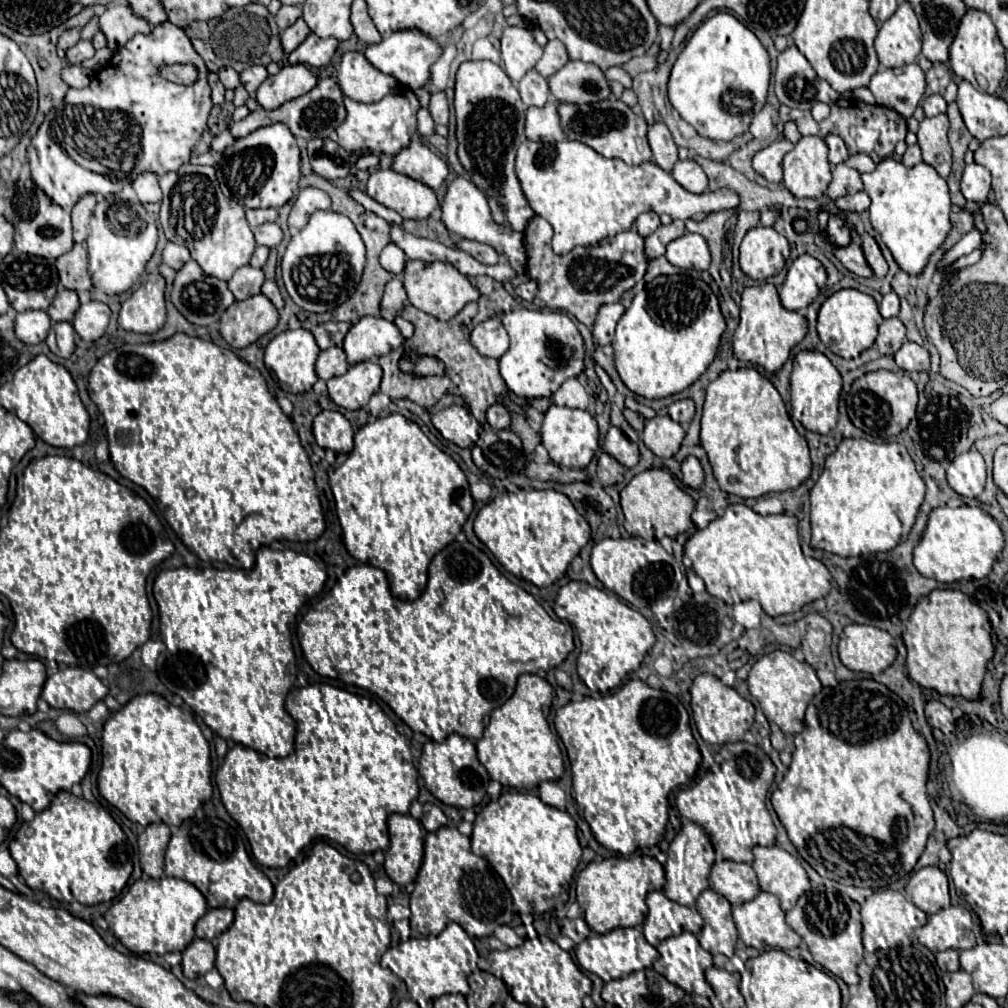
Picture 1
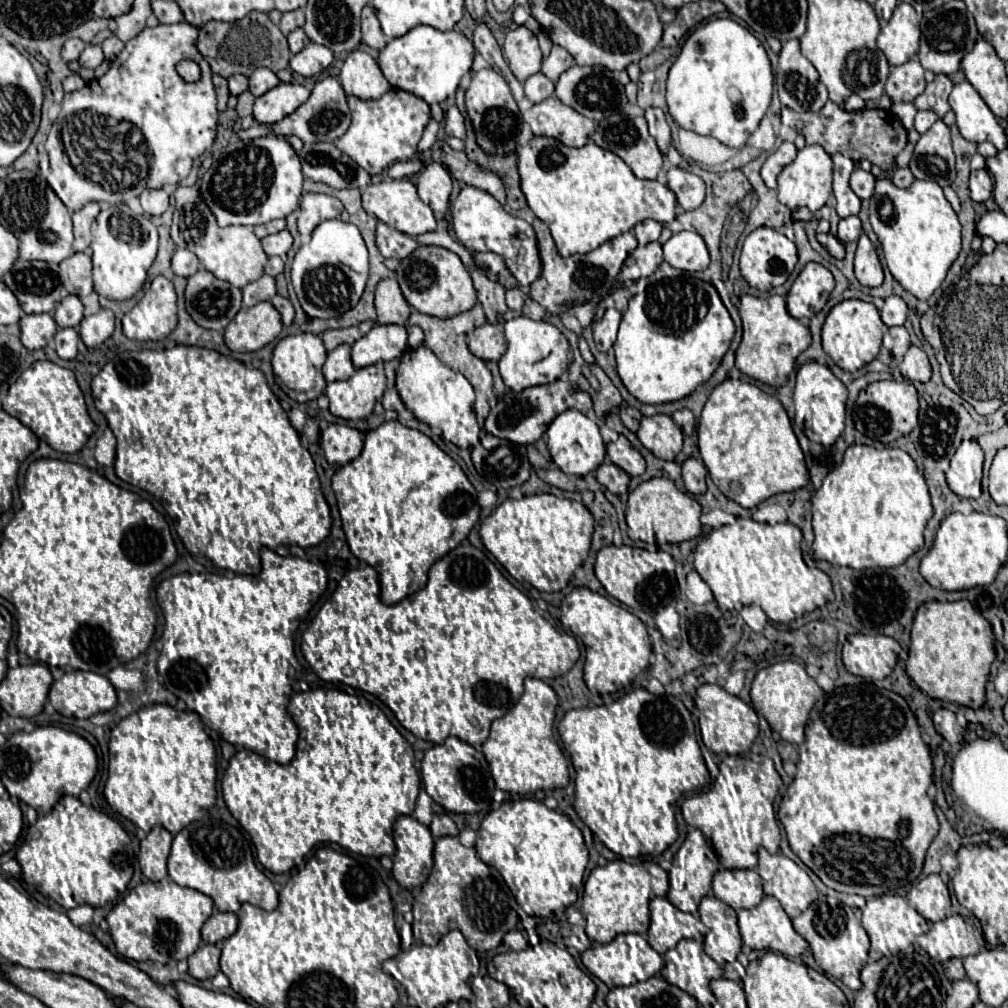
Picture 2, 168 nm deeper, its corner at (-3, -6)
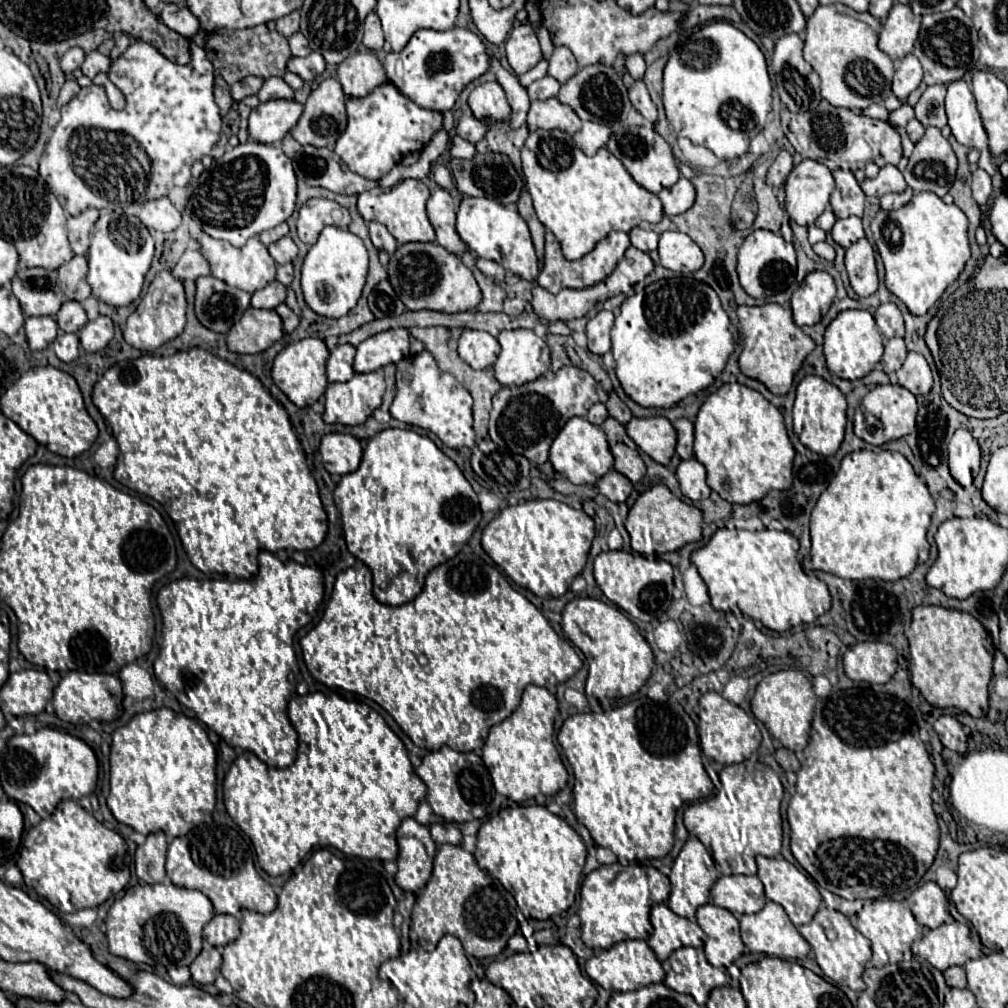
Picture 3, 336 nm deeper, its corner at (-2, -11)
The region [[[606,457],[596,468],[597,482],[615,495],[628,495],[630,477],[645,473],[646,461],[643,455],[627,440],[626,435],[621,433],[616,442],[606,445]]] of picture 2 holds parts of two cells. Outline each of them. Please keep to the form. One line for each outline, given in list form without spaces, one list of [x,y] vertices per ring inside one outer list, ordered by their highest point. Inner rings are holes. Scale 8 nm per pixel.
[[[619,435],[616,442],[611,442],[606,445],[606,457],[613,464],[619,466],[619,469],[624,470],[630,477],[638,477],[645,473],[646,461],[643,455],[627,440],[626,435]]]
[[[604,459],[603,463],[596,468],[595,477],[599,485],[609,492],[615,495],[628,495],[630,476],[624,470],[619,469],[619,466],[613,464],[610,459]]]

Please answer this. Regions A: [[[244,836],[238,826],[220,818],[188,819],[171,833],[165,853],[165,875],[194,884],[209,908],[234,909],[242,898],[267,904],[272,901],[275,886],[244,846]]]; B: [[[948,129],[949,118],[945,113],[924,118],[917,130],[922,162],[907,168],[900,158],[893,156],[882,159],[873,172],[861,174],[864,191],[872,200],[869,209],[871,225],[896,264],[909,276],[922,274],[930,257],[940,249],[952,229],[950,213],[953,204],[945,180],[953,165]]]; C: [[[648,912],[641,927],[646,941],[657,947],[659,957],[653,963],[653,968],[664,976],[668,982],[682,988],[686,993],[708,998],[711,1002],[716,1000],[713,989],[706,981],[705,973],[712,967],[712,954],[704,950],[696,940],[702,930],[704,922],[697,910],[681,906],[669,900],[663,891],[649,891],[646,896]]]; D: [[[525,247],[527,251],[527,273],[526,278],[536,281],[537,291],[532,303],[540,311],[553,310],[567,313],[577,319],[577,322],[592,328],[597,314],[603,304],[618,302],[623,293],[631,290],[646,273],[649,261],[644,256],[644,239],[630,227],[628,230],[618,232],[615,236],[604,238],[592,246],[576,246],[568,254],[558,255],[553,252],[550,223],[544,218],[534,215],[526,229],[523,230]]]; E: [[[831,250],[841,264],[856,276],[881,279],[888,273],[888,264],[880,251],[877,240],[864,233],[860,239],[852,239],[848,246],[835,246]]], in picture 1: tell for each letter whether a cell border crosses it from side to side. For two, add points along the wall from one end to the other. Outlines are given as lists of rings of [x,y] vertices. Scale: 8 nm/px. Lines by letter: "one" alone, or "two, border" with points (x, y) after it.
A: one
B: two, border (922, 162), (928, 163), (944, 178)
C: two, border (696, 935), (689, 931), (682, 931), (679, 934), (670, 935), (656, 946)
D: one
E: two, border (860, 239), (860, 251), (873, 278)

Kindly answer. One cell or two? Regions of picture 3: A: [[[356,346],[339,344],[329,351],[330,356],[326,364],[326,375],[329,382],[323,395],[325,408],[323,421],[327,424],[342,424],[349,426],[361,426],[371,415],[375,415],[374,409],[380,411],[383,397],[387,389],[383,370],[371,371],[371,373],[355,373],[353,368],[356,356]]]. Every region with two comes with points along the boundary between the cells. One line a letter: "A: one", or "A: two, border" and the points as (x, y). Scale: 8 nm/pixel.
A: two, border (355, 373), (344, 382), (334, 381), (329, 383)

